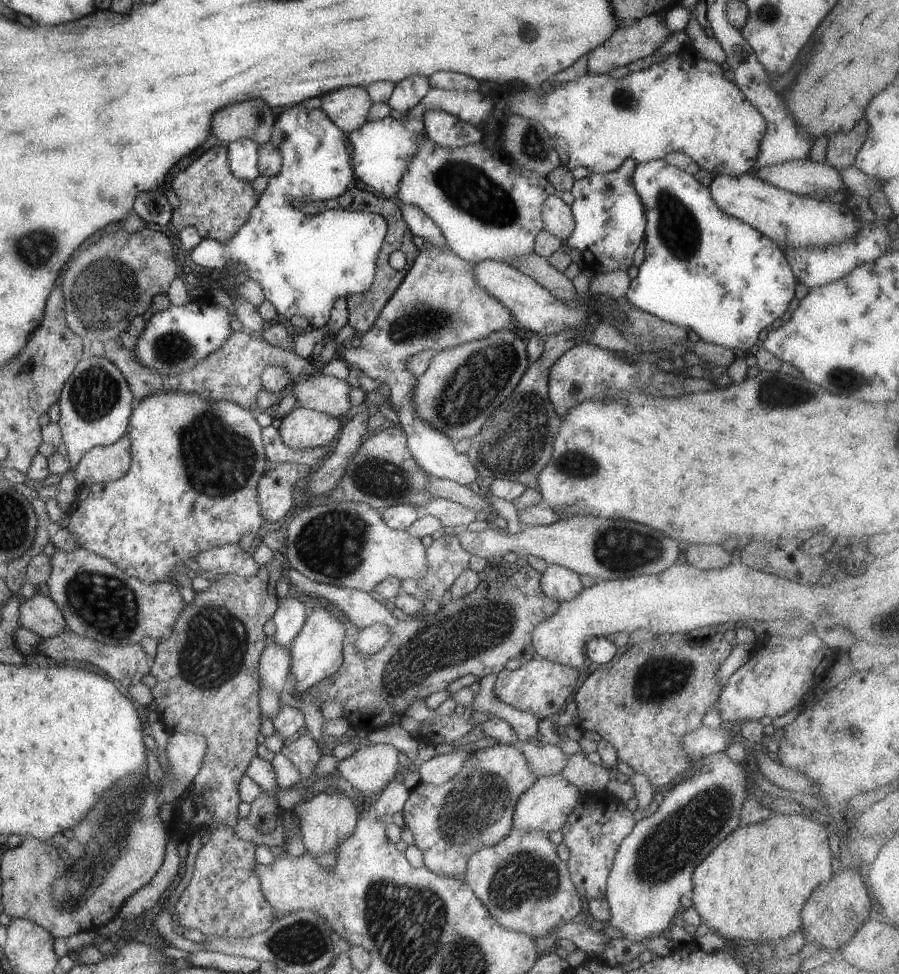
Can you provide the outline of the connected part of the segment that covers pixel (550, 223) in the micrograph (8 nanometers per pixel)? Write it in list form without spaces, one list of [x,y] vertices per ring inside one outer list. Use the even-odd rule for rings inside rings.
[[[558,195],[548,196],[542,205],[542,218],[548,232],[566,242],[575,227],[575,218],[571,205],[566,204]]]

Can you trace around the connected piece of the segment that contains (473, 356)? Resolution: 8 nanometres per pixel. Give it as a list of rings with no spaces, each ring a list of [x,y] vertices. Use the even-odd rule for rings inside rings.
[[[506,327],[484,338],[444,349],[433,356],[429,368],[417,378],[417,383],[411,393],[415,413],[456,443],[463,438],[472,438],[480,432],[496,407],[512,394],[527,368],[526,344],[515,334],[512,327]]]

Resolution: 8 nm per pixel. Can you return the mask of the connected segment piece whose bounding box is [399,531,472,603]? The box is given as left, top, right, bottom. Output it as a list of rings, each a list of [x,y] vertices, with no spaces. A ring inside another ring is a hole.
[[[447,531],[443,536],[437,540],[433,540],[430,547],[427,548],[428,568],[425,576],[418,579],[404,579],[402,581],[399,592],[402,594],[409,594],[422,602],[429,599],[438,599],[447,590],[450,590],[454,581],[462,572],[468,569],[468,562],[472,555],[460,544],[455,532]]]

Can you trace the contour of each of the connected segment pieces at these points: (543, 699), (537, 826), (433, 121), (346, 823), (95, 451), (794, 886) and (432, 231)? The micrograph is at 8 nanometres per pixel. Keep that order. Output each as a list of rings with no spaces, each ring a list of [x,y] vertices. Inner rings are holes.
[[[542,657],[502,669],[494,678],[493,695],[502,702],[524,712],[531,712],[539,719],[556,714],[566,698],[574,692],[580,670]]]
[[[560,773],[539,777],[517,800],[513,811],[513,826],[522,831],[542,831],[546,834],[560,830],[581,794],[579,788],[570,784]]]
[[[428,111],[424,115],[425,136],[445,149],[480,143],[484,132],[477,126],[442,111]]]
[[[337,790],[333,795],[325,792],[314,795],[293,808],[294,814],[299,818],[305,852],[311,853],[312,858],[326,871],[332,871],[335,868],[337,848],[354,832],[358,820],[356,817],[358,809],[354,807],[352,800]]]
[[[126,433],[107,447],[97,446],[84,454],[74,470],[78,488],[118,480],[131,465],[131,438]]]
[[[772,814],[769,819],[752,824],[741,824],[724,840],[721,840],[712,852],[705,856],[692,873],[693,907],[712,932],[722,938],[734,940],[739,946],[758,945],[777,938],[792,935],[802,926],[800,911],[811,894],[821,884],[832,877],[832,854],[828,826],[816,823],[811,816],[801,814]]]
[[[401,204],[401,211],[409,229],[416,237],[425,238],[430,246],[440,248],[447,246],[447,240],[440,227],[424,211],[404,204]]]

